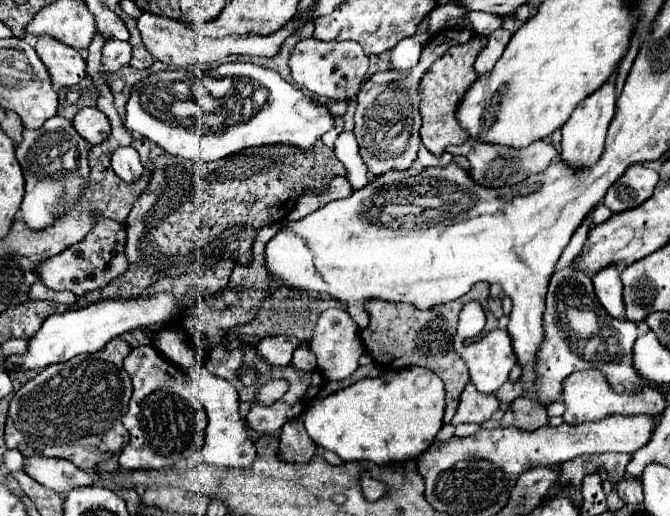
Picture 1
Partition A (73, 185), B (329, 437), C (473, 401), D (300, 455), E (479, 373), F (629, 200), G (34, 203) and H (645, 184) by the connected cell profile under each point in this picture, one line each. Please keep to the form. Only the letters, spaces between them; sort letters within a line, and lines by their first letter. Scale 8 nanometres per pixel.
A G
B
C
D
E
F H

